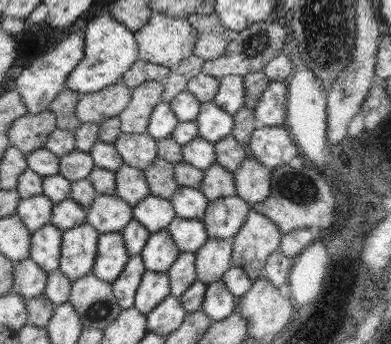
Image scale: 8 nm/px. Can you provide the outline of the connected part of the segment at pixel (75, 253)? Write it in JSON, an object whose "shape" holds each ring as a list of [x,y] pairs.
{"shape":[[[88,223],[64,231],[60,248],[60,272],[70,279],[90,274],[99,235]]]}

